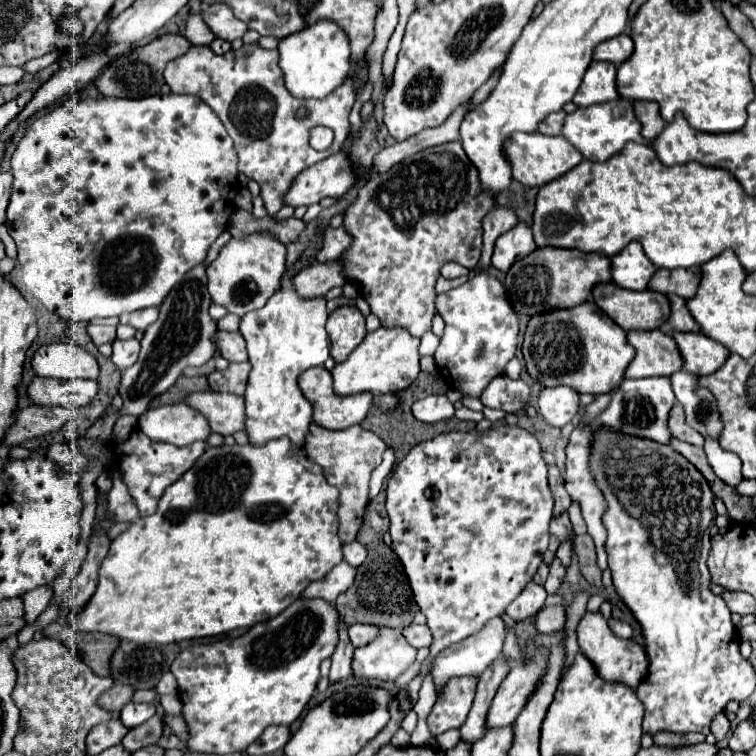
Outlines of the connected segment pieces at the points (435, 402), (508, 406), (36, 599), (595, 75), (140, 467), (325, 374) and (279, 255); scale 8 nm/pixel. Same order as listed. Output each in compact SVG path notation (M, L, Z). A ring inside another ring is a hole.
M432 394L412 404L412 414L420 422L440 422L454 416L454 406L444 394Z
M496 376L480 396L480 402L488 408L516 414L520 410L526 410L526 406L530 404L530 386L524 380Z
M50 586L34 588L34 590L30 590L30 592L26 592L26 594L22 596L22 600L24 600L24 610L26 610L26 616L24 616L24 618L28 618L28 624L32 624L32 622L46 610L48 602L52 600L52 596L54 596L54 592L52 592Z
M592 62L580 90L574 96L574 104L592 106L602 102L612 102L618 98L616 90L616 66L610 62Z
M134 430L128 440L124 442L112 442L112 456L122 472L122 480L128 486L128 494L132 496L132 502L138 506L140 516L150 516L156 510L156 504L164 490L176 482L206 450L206 442L194 442L190 446L174 446L168 442L156 442L150 440L140 430Z
M316 366L316 368L310 368L306 372L300 374L298 378L298 386L302 390L302 394L310 400L312 408L314 408L314 414L312 414L312 420L322 426L322 428L328 428L328 430L346 430L348 426L354 426L354 424L360 424L368 410L372 408L372 402L374 402L374 396L372 394L352 394L352 396L338 396L334 390L332 390L332 380L330 380L330 372L324 368L324 366Z
M254 232L244 238L230 238L230 242L220 250L218 258L206 268L212 302L238 316L264 306L264 302L272 296L272 290L280 286L280 274L286 270L284 262L286 246L272 234Z

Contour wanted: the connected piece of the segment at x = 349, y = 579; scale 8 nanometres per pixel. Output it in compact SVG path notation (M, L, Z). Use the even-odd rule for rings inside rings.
M340 562L332 572L328 572L324 578L312 582L308 590L304 590L302 596L306 598L324 598L328 602L334 602L338 594L348 590L354 584L356 578L356 568L350 566L348 562Z

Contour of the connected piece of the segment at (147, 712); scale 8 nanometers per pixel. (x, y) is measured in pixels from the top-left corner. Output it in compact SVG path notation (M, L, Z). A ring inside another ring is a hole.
M130 702L128 706L124 706L120 710L120 720L126 728L136 728L136 726L144 724L150 716L154 716L154 712L156 712L154 704L134 704L134 702Z

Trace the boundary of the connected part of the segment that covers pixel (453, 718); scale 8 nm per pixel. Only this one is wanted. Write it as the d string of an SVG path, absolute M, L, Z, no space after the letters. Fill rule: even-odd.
M450 678L438 692L438 700L428 714L428 728L432 736L438 736L450 728L460 728L472 706L478 678Z

